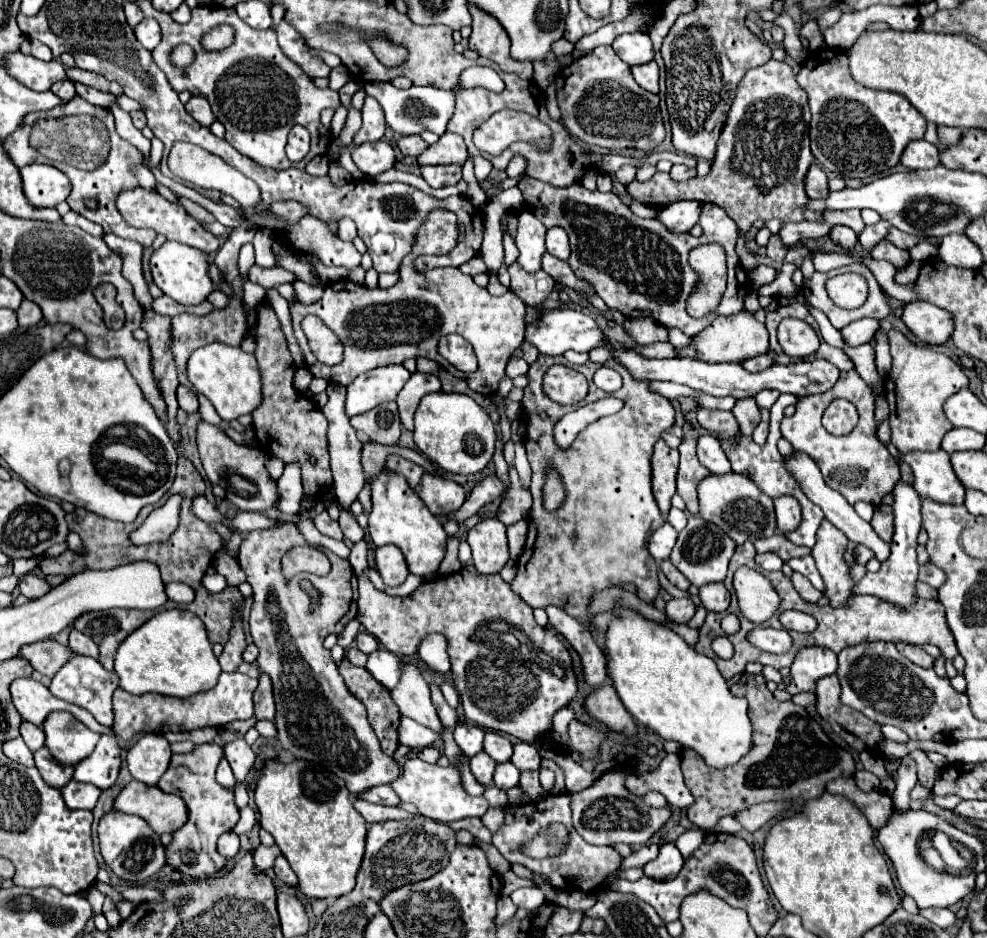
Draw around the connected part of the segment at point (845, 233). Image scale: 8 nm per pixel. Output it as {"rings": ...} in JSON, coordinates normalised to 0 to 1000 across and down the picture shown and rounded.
{"rings":[[[844,241],[842,247],[840,247],[840,254],[846,260],[850,260],[850,262],[854,262],[858,267],[862,267],[866,262],[866,258],[868,258],[868,249],[858,241]]]}

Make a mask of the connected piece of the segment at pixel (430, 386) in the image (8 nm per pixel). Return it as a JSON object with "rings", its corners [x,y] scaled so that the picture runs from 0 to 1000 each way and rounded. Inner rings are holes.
{"rings":[[[427,397],[416,399],[416,403],[412,405],[412,409],[406,414],[406,418],[402,422],[404,443],[412,458],[418,458],[418,441],[420,441],[425,426],[431,420],[445,418],[445,416],[447,416],[447,407],[441,399],[427,399]]]}

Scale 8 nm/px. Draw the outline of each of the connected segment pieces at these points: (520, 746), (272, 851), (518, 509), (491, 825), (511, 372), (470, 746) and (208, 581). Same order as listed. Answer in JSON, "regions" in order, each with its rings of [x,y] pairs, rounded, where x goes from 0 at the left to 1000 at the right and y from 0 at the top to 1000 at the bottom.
{"regions":[[[[524,791],[522,793],[522,802],[518,806],[518,812],[526,819],[526,821],[546,821],[546,812],[548,806],[544,802],[544,797],[536,791]]],[[[262,902],[258,906],[258,921],[260,921],[260,925],[262,928],[273,928],[283,910],[285,910],[285,906],[283,906],[282,902],[273,902],[273,904]]],[[[522,498],[516,499],[517,521],[514,529],[510,532],[504,552],[513,561],[519,560],[520,557],[526,557],[530,553],[539,538],[539,529],[536,520],[531,519]]],[[[495,861],[491,866],[491,870],[487,870],[487,876],[491,878],[493,885],[504,887],[508,883],[508,878],[510,878],[510,864],[508,861]]],[[[518,381],[513,391],[513,400],[521,404],[524,401],[533,399],[535,393],[536,389],[532,384]]],[[[463,772],[459,783],[461,783],[463,795],[469,800],[471,806],[477,808],[489,800],[489,785],[491,785],[489,776],[479,772]]],[[[218,612],[218,614],[206,614],[206,625],[212,633],[220,633],[220,631],[226,631],[230,627],[228,623],[228,616],[224,612]]]]}

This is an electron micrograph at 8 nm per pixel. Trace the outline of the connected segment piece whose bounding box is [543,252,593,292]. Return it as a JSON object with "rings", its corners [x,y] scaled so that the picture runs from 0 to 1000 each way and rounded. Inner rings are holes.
{"rings":[[[556,269],[550,271],[550,288],[566,303],[570,305],[576,305],[581,309],[593,309],[593,311],[601,311],[601,307],[597,307],[597,303],[593,303],[591,299],[585,299],[585,294],[581,292],[581,288],[576,286],[574,279],[570,277],[564,277],[562,273],[558,273]],[[556,275],[556,277],[552,277]]]}

